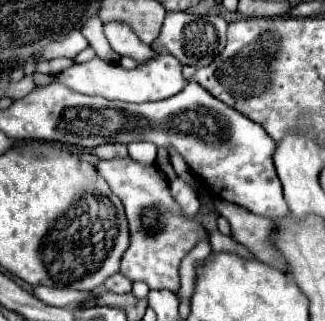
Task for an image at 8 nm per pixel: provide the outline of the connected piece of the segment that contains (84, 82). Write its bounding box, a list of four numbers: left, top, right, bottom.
[52,53,186,103]

